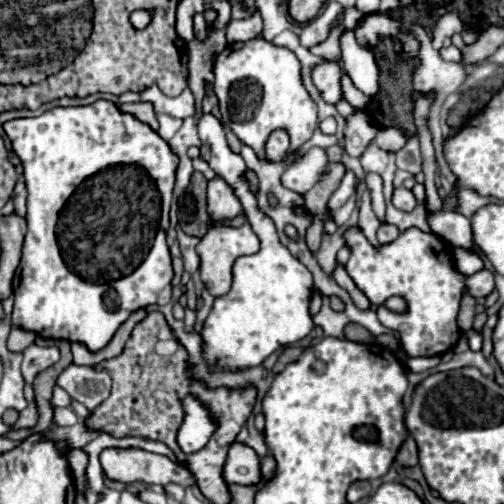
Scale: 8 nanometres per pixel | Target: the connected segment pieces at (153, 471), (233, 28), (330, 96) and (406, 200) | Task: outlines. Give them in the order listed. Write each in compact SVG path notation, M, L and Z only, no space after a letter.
M106 448L100 454L100 462L108 478L124 484L144 482L166 486L176 482L182 486L192 486L192 474L184 466L174 464L166 456L140 448Z
M252 14L248 20L234 20L230 22L230 30L226 30L228 42L246 42L258 38L262 32L262 18L260 14Z
M322 60L320 64L312 69L312 82L324 102L328 104L338 104L344 94L342 94L342 76L346 76L346 68L342 60Z
M400 186L394 190L394 196L392 196L392 204L398 208L398 210L404 210L404 212L410 212L418 202L416 202L416 196L412 194L412 190Z

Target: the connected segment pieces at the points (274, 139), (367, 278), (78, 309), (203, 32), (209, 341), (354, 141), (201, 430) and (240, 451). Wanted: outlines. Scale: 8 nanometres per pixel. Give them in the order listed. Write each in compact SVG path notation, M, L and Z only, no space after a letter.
M278 130L266 142L266 156L270 156L270 160L286 160L288 148L290 148L290 140L288 140L286 132Z
M352 228L346 232L346 244L352 248L346 270L358 290L394 290L396 296L406 300L406 312L392 312L384 304L380 304L376 312L386 328L400 334L400 346L408 356L440 356L452 350L462 336L456 324L462 290L468 288L476 299L494 290L490 270L483 269L474 276L460 274L454 266L454 254L448 254L448 250L454 250L450 242L432 232L426 234L418 228L410 228L402 232L394 244L374 248L358 228Z
M96 100L90 106L78 108L54 108L36 118L10 120L4 124L4 130L22 162L28 186L28 232L12 281L12 326L30 330L42 338L80 342L90 352L98 352L112 340L114 332L132 312L150 304L164 306L172 300L170 282L174 270L166 244L166 230L170 224L168 210L178 158L148 124L134 120L134 116L120 112L116 104L106 100Z
M194 14L194 36L200 42L204 42L206 36L208 36L208 26L206 26L204 14Z
M204 114L198 124L198 136L202 142L210 144L210 168L234 190L240 204L244 206L252 230L258 234L262 244L258 254L242 256L234 262L234 284L228 294L216 298L204 322L202 340L206 344L206 360L218 368L258 366L272 352L302 340L314 328L312 316L308 312L308 302L312 296L312 274L288 252L286 246L280 244L272 220L258 210L256 196L252 194L250 182L246 178L248 168L242 156L228 148L220 120L216 120L212 114Z
M354 112L346 118L346 130L344 130L344 150L350 156L362 156L362 152L368 148L368 144L376 138L378 128L370 122L366 112Z
M186 396L182 406L184 422L178 430L178 444L186 454L192 454L204 448L216 432L216 418L208 408L202 408L202 402L194 396Z
M240 442L230 446L224 464L224 480L228 484L256 484L260 480L260 458L250 446Z

